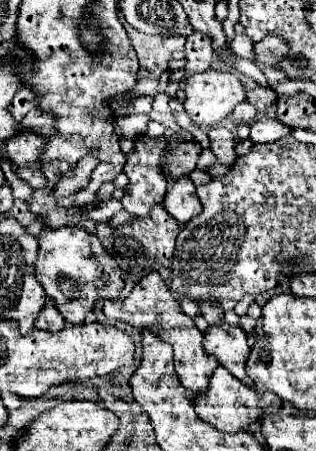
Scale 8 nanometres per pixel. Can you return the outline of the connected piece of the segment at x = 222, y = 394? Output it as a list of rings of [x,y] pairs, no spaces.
[[[217,366],[215,372],[209,376],[207,390],[195,396],[193,406],[195,406],[195,412],[201,418],[205,418],[205,422],[213,424],[223,432],[233,432],[233,430],[245,430],[247,424],[259,420],[261,414],[265,414],[265,410],[269,412],[277,410],[281,406],[281,398],[277,398],[277,394],[273,392],[257,392],[241,384],[237,378],[233,378],[233,374],[229,374],[229,370],[225,370],[223,366]]]

